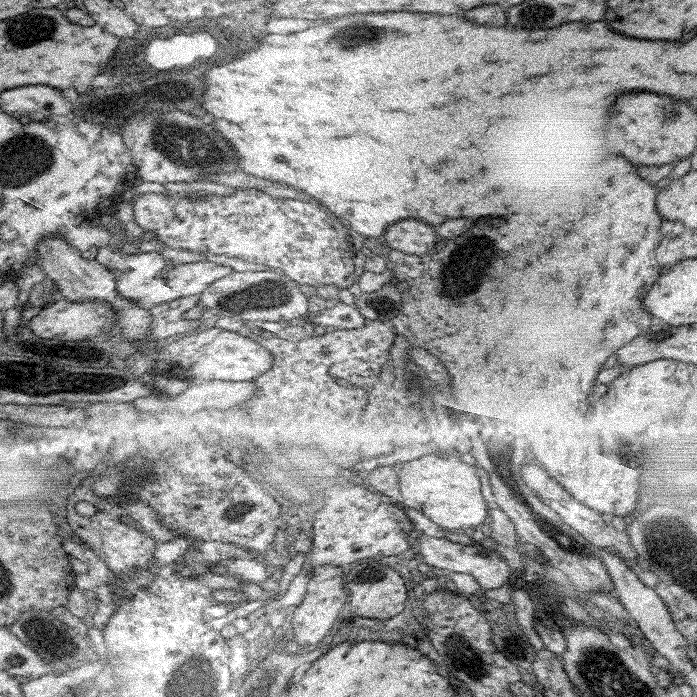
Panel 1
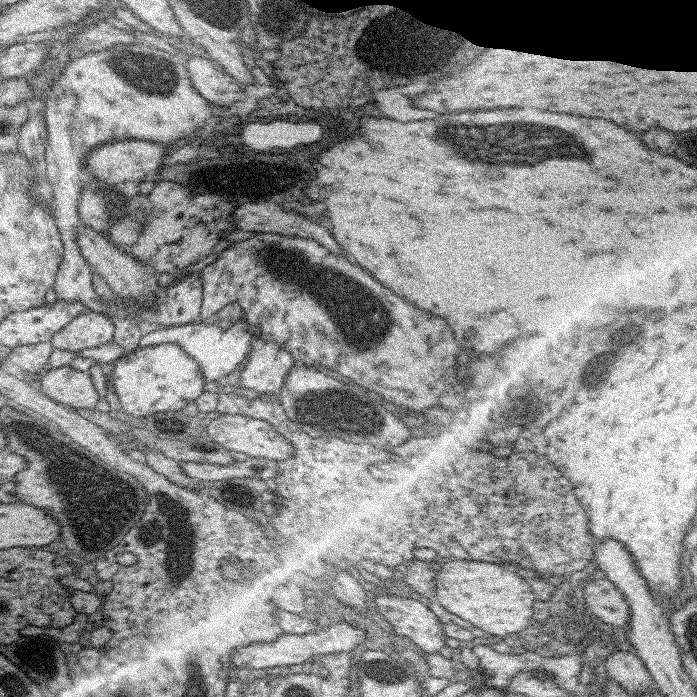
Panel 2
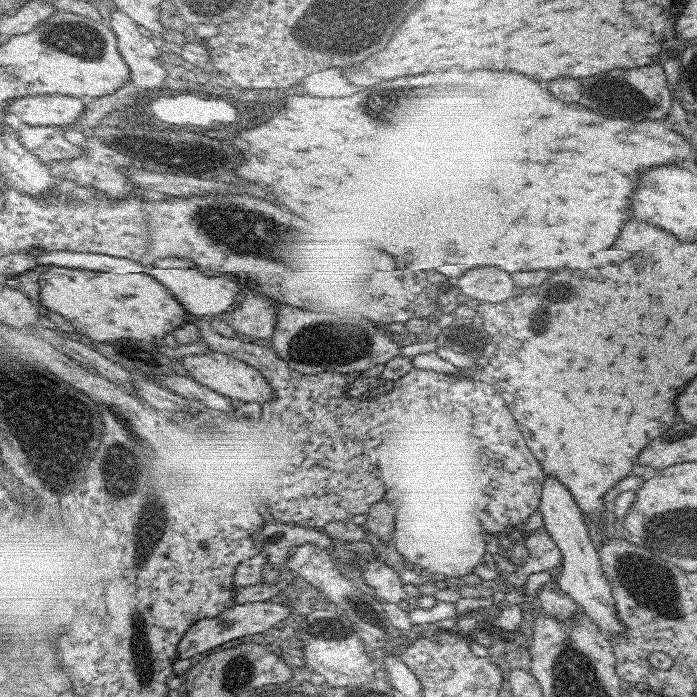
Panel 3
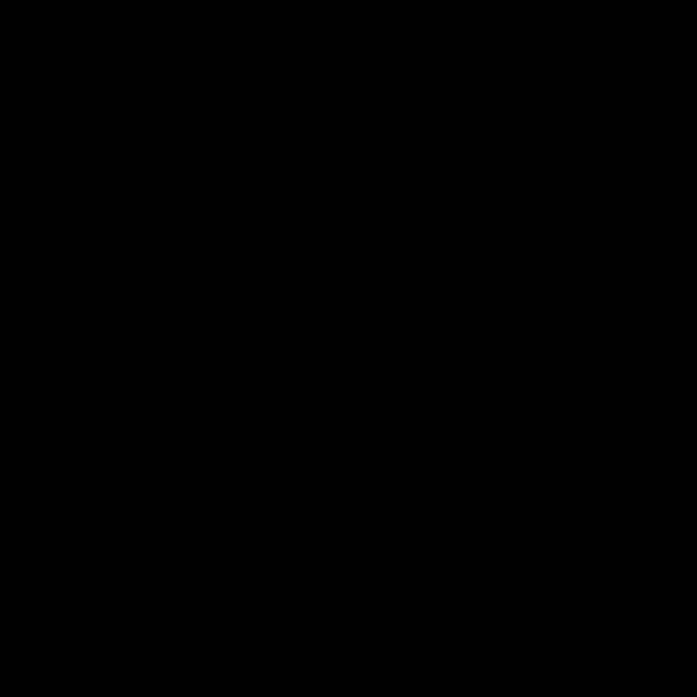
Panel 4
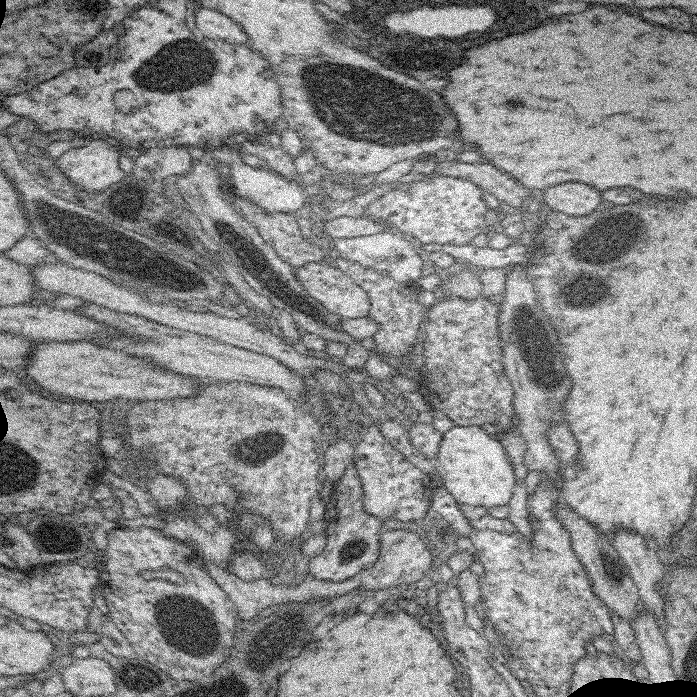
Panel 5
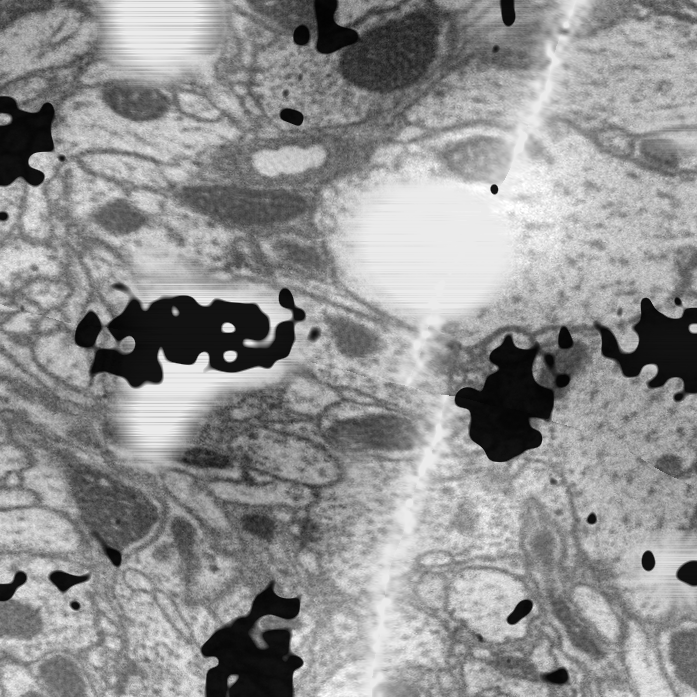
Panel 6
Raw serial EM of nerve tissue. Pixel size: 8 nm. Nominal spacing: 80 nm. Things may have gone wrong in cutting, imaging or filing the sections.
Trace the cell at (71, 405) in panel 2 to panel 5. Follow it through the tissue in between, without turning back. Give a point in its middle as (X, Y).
(94, 168)

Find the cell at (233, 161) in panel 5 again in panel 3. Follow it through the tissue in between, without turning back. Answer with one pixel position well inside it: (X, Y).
(202, 294)

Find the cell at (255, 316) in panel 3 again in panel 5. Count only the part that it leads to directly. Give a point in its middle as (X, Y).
(343, 227)

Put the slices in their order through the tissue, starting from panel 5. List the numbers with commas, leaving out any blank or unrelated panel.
5, 1, 6, 2, 3

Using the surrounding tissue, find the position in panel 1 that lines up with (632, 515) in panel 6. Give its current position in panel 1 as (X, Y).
(525, 390)

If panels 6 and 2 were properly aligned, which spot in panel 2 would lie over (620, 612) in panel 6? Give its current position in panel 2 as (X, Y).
(638, 604)

